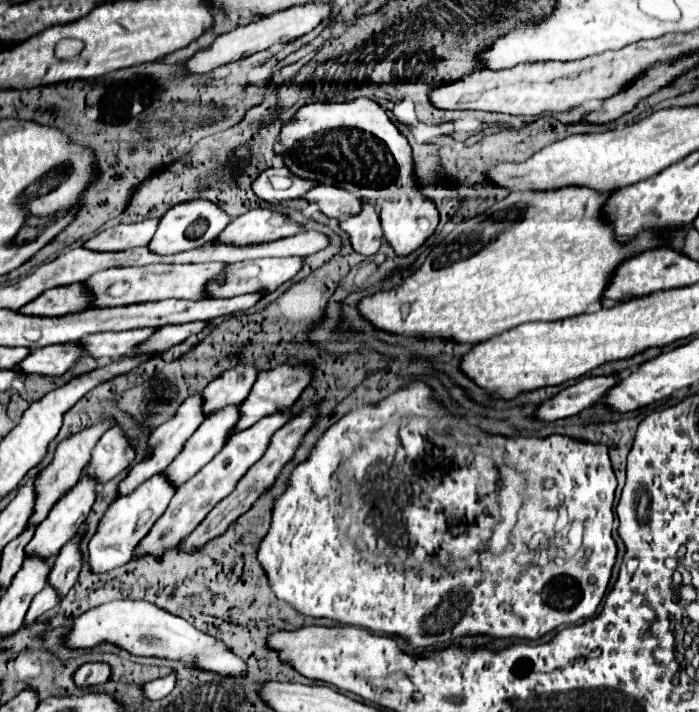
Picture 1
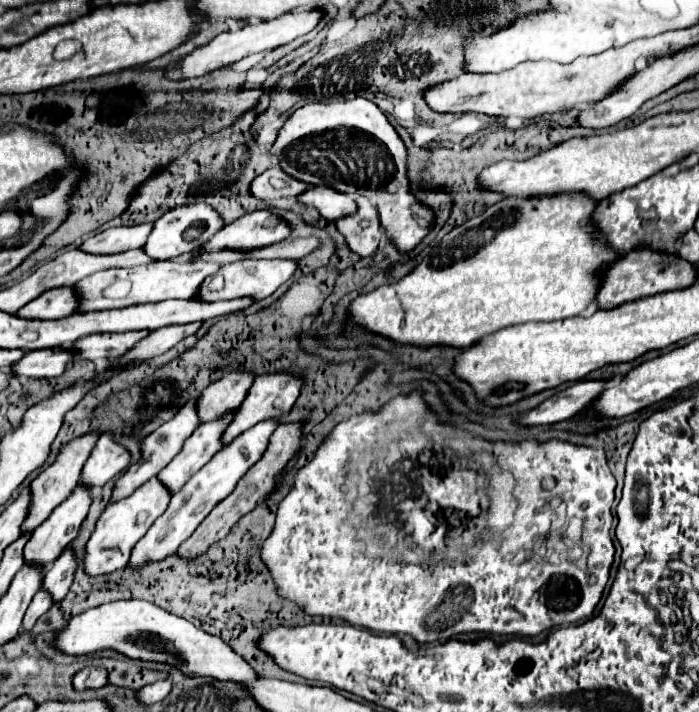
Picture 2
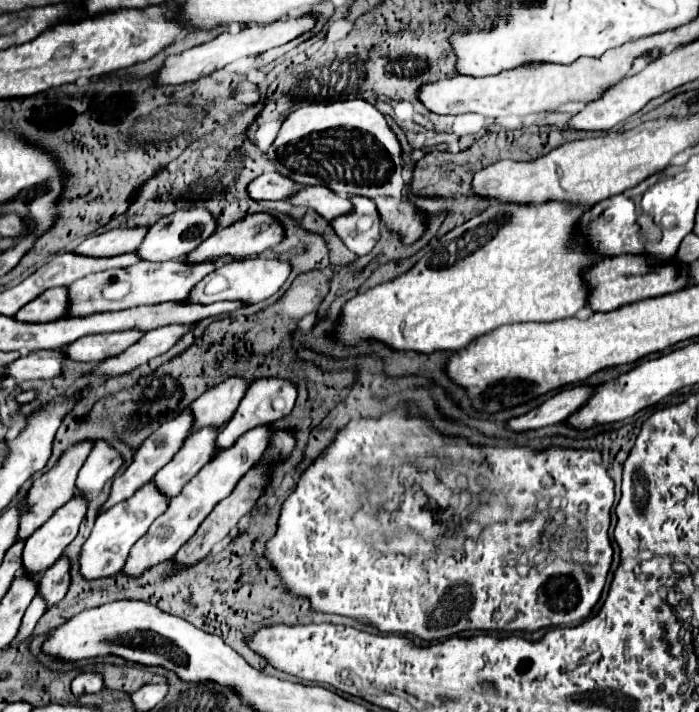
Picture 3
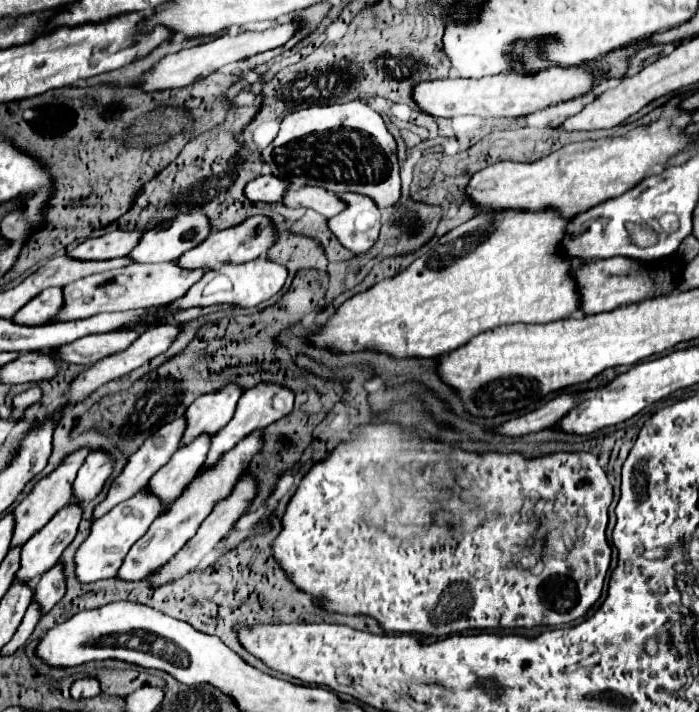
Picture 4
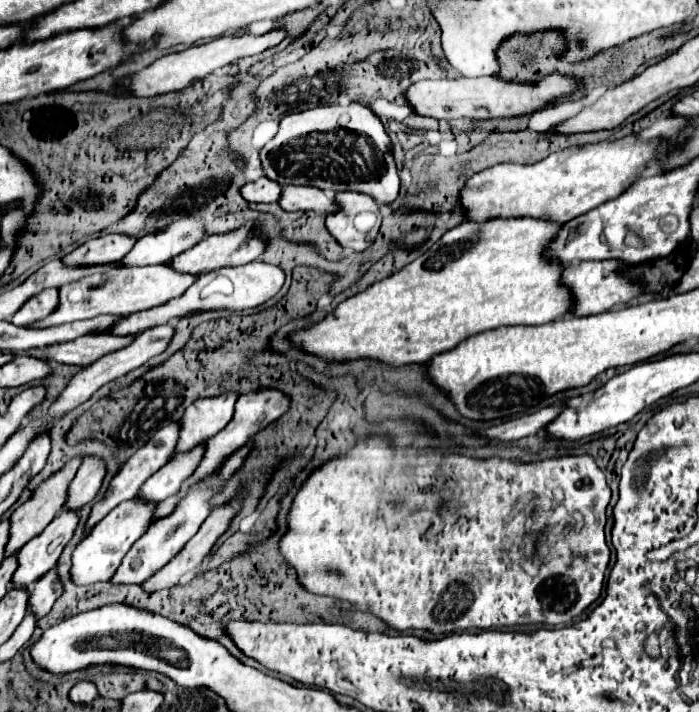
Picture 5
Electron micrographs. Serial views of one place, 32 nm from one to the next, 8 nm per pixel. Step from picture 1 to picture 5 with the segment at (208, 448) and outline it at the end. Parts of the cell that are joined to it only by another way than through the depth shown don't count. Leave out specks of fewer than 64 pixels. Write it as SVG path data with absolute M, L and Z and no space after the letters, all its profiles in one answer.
M200 442L196 444L196 448L172 456L172 460L164 468L160 468L144 482L138 496L154 502L166 500L168 496L176 496L176 492L180 492L180 484L184 484L184 480L188 480L188 476L196 472L196 464L200 464L204 456L204 448L206 442Z

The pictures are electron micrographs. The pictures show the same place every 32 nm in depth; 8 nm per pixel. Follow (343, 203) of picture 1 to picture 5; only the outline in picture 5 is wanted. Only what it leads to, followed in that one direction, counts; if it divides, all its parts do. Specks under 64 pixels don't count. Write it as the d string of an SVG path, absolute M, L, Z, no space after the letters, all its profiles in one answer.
M286 186L280 196L280 206L284 210L314 210L328 216L328 212L336 212L336 200L332 196L316 186Z

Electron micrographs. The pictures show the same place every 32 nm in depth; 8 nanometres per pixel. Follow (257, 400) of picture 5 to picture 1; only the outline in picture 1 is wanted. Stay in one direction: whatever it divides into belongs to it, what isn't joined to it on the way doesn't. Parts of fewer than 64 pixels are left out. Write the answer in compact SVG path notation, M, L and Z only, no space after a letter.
M306 362L306 364L296 364L296 366L280 364L280 366L276 366L268 372L260 372L256 384L252 386L252 390L248 394L248 398L240 406L240 420L236 424L236 432L244 430L244 428L250 428L262 416L268 416L268 414L274 414L278 410L284 410L284 408L292 406L300 398L300 392L304 392L304 388L308 386L308 380L312 378L314 368L316 366L312 362Z

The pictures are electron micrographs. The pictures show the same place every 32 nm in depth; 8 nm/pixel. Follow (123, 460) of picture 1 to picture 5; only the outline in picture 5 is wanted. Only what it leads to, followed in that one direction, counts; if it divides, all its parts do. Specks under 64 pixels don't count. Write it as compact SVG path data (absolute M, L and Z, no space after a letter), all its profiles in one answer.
M86 456L76 478L70 482L68 488L68 500L66 500L66 508L70 510L78 510L84 504L92 502L94 496L98 494L102 480L106 476L106 462L100 456Z

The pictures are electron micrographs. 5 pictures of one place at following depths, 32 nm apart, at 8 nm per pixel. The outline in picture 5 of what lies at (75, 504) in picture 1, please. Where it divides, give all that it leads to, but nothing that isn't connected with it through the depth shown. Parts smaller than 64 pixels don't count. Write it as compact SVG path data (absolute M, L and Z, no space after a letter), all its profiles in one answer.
M60 512L32 542L26 542L18 554L18 570L12 586L28 588L34 580L56 566L64 546L72 540L78 526L78 512Z

